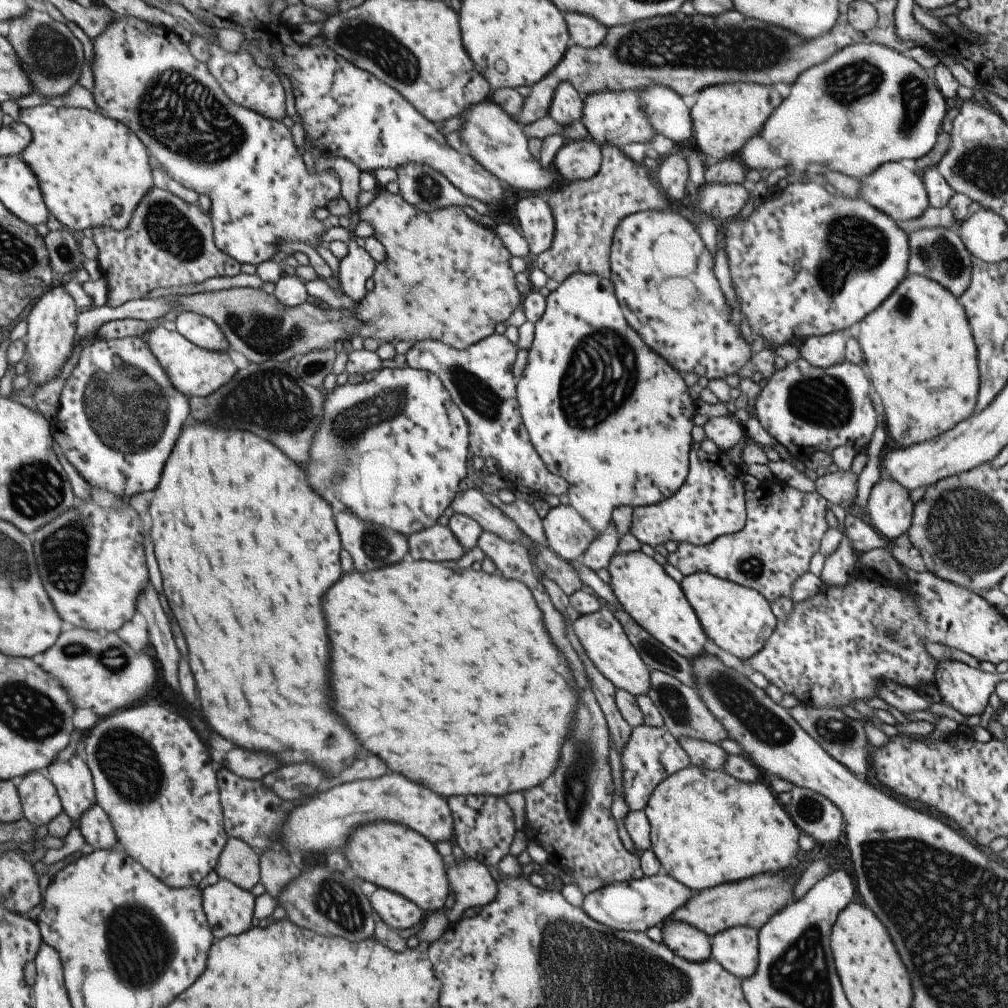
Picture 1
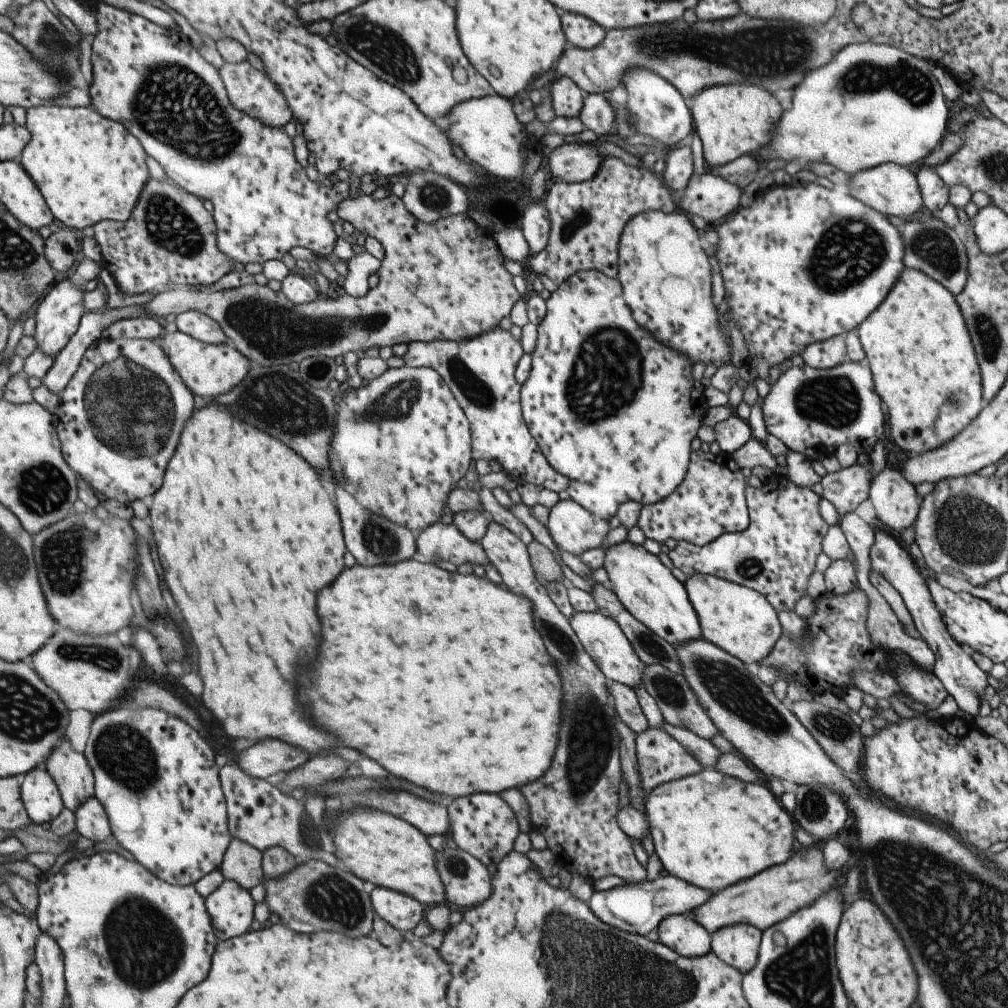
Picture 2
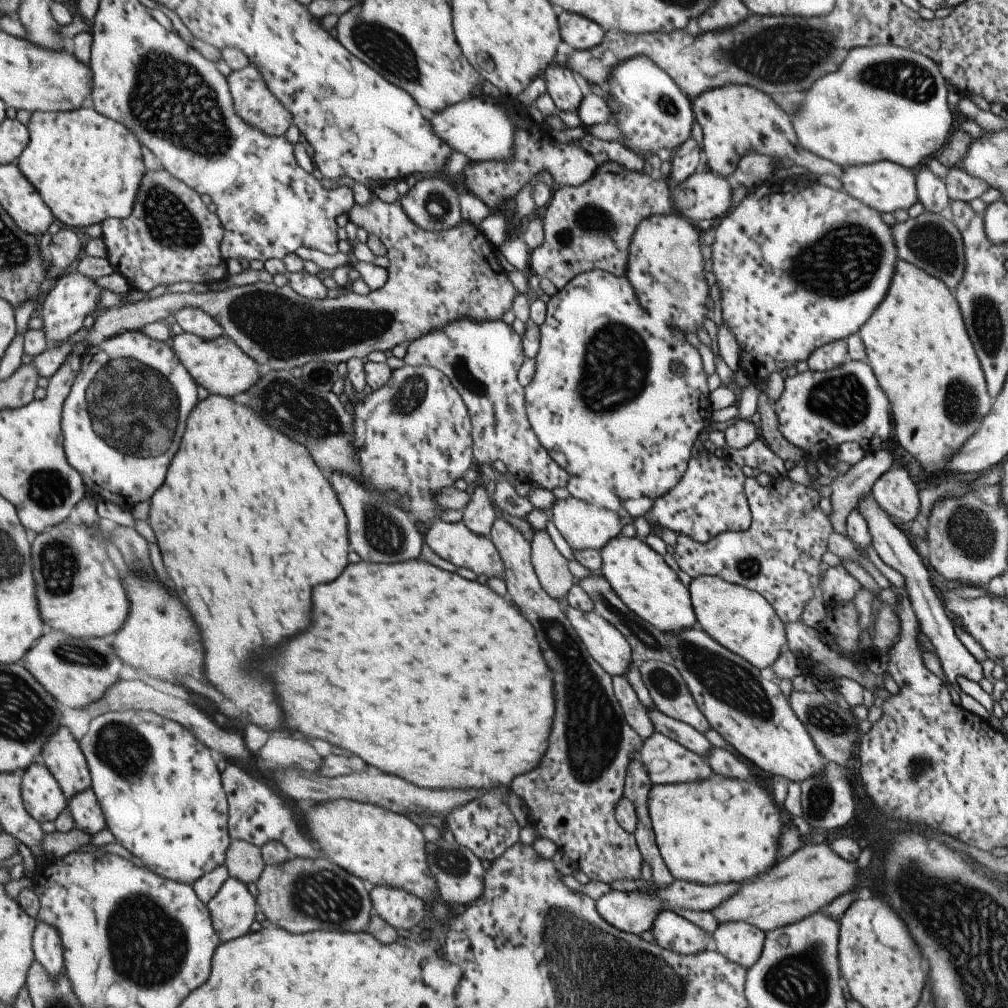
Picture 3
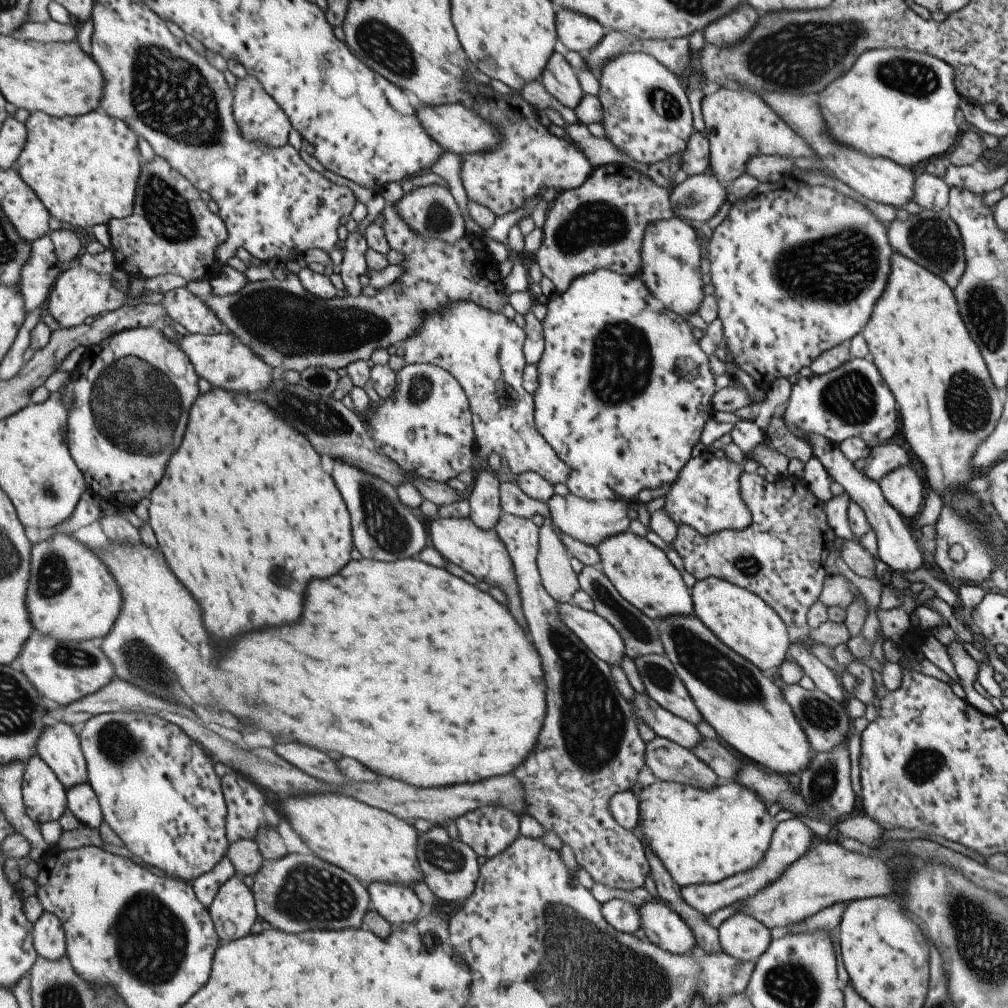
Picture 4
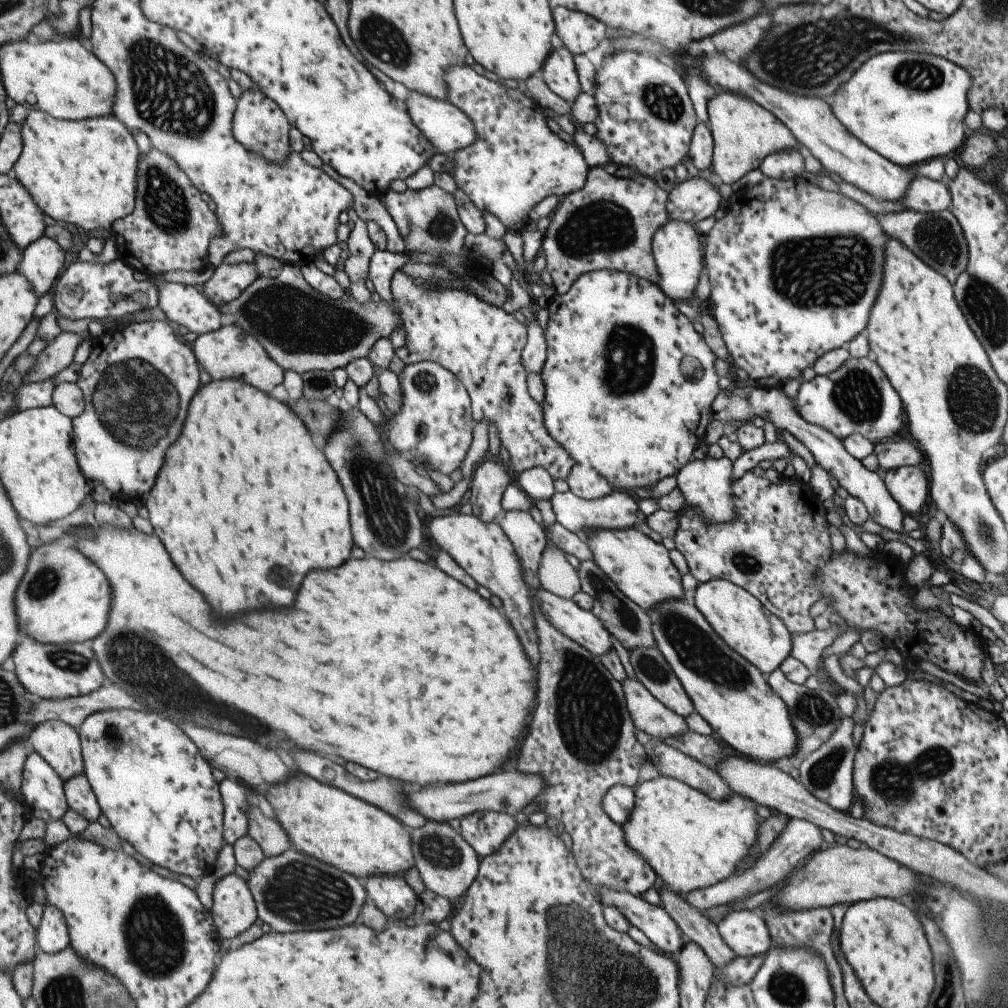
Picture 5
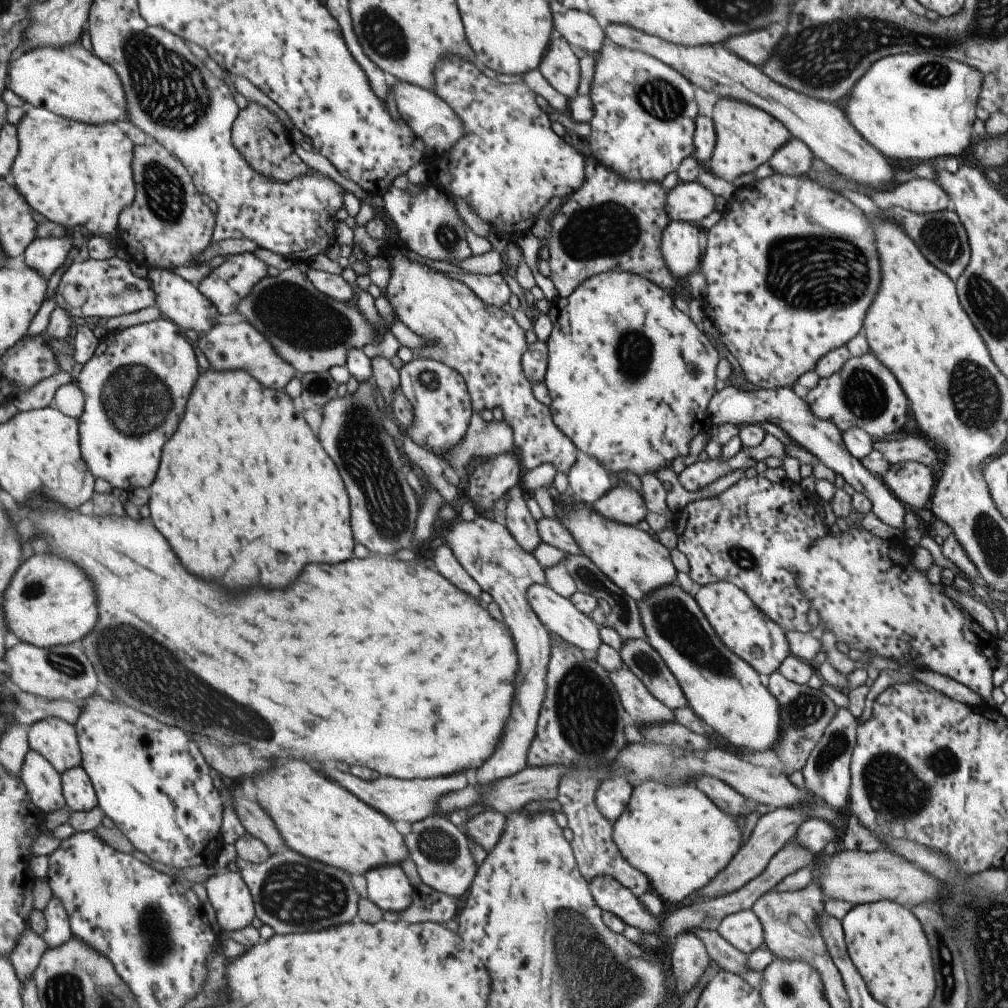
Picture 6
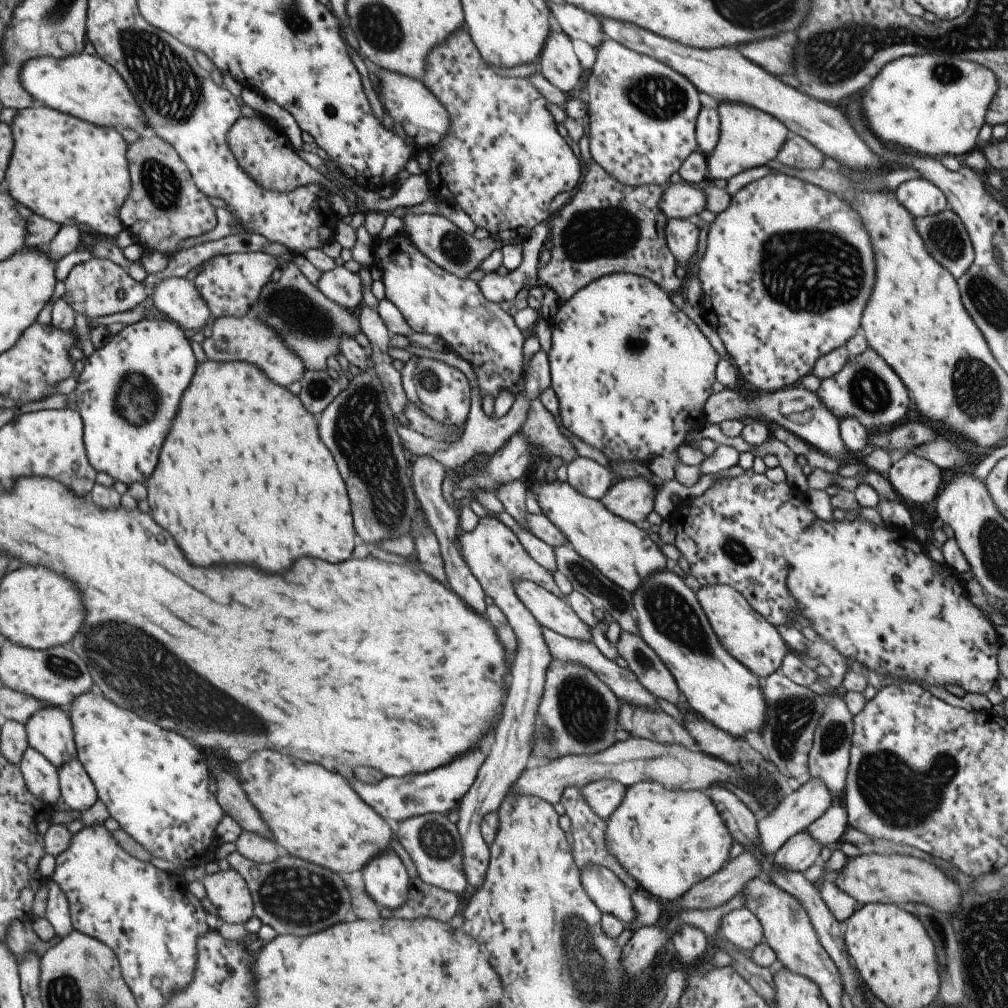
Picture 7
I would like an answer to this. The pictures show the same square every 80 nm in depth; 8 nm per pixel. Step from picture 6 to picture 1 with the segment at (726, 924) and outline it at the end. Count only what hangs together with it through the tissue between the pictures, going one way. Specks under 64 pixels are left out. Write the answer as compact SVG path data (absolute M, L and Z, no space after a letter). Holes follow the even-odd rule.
M746 925L727 928L709 938L710 959L729 974L745 979L753 976L758 962L758 930Z

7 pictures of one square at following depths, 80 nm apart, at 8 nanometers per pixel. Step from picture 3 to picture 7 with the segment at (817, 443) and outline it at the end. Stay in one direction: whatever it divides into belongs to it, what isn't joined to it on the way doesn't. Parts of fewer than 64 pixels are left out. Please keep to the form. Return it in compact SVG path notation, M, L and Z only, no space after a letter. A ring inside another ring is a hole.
M869 346L861 354L850 356L839 372L820 380L816 393L837 420L852 416L869 432L878 432L881 426L893 427L904 422L911 401L901 379Z

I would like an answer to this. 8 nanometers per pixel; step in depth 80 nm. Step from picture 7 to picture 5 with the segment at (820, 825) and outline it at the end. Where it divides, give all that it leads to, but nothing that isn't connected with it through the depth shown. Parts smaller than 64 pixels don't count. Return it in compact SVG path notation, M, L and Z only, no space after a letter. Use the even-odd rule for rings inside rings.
M789 819L781 834L771 843L767 852L753 863L752 867L704 889L689 891L683 895L683 899L694 909L703 912L705 909L719 906L729 901L735 902L735 900L747 898L747 896L751 896L779 882L790 870L801 866L803 862L809 860L809 857L823 846L821 828L803 819Z

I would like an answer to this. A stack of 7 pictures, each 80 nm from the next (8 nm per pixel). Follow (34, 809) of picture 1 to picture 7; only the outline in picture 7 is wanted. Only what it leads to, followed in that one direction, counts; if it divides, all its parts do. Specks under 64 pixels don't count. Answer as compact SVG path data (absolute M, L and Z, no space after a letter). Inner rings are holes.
M27 747L18 762L25 788L35 798L55 807L57 799L61 798L56 768L40 752L33 747Z

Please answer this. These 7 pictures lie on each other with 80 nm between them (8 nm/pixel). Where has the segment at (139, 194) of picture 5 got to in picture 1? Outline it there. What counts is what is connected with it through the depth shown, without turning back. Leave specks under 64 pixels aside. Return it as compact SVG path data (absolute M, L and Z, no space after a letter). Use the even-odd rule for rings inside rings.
M154 185L141 198L141 202L133 210L129 224L123 230L113 230L107 227L92 230L92 242L97 248L97 266L107 288L107 300L103 304L107 308L117 308L125 302L143 299L155 288L175 288L175 286L199 284L209 278L233 277L239 272L240 265L222 251L217 250L212 240L210 217L203 214L197 203L188 204L167 189L161 190Z

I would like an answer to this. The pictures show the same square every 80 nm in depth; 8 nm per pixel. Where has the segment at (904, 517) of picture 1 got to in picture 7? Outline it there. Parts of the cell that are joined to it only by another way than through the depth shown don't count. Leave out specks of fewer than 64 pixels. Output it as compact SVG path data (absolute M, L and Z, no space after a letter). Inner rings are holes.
M905 453L893 460L885 478L904 504L918 508L936 498L941 484L941 469L929 459Z

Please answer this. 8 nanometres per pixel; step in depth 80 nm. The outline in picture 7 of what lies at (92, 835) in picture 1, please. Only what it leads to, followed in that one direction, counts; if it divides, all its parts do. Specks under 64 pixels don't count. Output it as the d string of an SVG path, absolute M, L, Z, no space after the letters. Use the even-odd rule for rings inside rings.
M75 758L56 768L61 800L69 810L87 810L97 800L94 784Z

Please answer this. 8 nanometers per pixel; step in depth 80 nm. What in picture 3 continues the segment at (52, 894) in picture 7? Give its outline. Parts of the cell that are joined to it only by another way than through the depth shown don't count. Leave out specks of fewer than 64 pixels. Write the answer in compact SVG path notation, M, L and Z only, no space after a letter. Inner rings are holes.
M36 921L32 932L32 951L34 960L43 967L54 981L63 971L62 944L54 926L45 921Z

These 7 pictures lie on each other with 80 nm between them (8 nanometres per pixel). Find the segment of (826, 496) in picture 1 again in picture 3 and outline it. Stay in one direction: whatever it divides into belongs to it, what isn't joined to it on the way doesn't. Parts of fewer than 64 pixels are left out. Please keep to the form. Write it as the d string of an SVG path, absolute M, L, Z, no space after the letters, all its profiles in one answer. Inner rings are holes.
M879 448L868 452L844 474L839 473L829 484L831 489L828 514L832 530L847 537L846 518L856 502L872 488L872 484L895 463L893 452Z

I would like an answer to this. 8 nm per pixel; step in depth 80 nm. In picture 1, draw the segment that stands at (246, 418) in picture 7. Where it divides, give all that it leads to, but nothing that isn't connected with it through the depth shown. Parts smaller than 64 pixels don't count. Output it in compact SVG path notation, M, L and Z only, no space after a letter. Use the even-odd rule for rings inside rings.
M189 424L187 428L181 430L177 442L175 442L175 448L171 450L165 466L163 466L163 472L161 472L161 480L157 484L157 488L152 491L151 502L149 502L149 516L151 516L151 540L155 544L155 558L157 558L157 564L159 564L159 570L161 570L161 580L163 580L163 592L167 596L167 604L185 636L185 642L187 642L187 650L189 650L189 666L191 666L191 672L193 672L193 678L195 678L195 686L199 690L199 702L201 702L201 712L205 716L205 720L209 722L209 726L223 738L227 740L233 740L239 748L245 748L245 750L255 750L255 752L271 752L271 754L277 754L279 760L285 760L285 762L313 762L315 766L323 768L325 772L339 772L341 768L345 768L347 764L351 764L353 760L353 754L357 750L357 742L353 738L353 734L341 724L341 720L329 710L329 694L327 694L327 634L325 634L325 620L321 616L321 610L319 610L319 604L321 604L321 594L333 584L339 580L341 576L341 568L339 568L339 536L337 536L337 530L335 530L335 524L333 524L333 516L331 516L331 508L325 500L321 500L321 496L317 496L315 492L311 492L307 480L305 480L305 472L295 464L291 462L289 458L283 456L283 452L279 448L273 448L273 444L269 444L267 440L261 440L257 436L253 436L251 432L239 432L239 430L223 430L223 428L213 428L211 424Z

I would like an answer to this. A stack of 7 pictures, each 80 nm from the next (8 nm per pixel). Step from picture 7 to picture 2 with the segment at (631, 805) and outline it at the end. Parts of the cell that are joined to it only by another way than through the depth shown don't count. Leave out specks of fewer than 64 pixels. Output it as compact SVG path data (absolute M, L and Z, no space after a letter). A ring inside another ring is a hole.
M714 767L655 786L646 794L644 809L654 854L663 870L711 892L751 878L767 867L783 864L795 848L796 826L772 792L761 784L746 783L720 773Z

